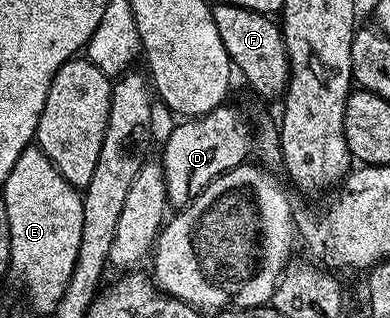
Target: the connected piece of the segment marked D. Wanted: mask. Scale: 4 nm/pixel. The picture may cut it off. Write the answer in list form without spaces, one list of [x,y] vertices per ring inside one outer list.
[[[222,105],[200,117],[189,117],[165,139],[165,152],[159,162],[165,174],[165,197],[174,208],[180,209],[232,167],[246,162],[245,154],[251,151],[251,131],[237,111],[230,105]]]

